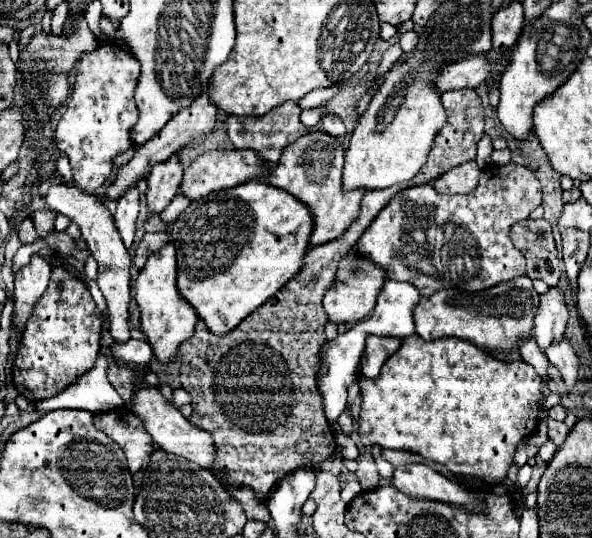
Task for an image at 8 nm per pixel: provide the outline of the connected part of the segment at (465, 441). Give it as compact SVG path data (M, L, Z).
M413 334L411 338L407 338L401 348L383 364L381 368L381 374L379 378L371 380L371 378L359 378L359 384L361 384L361 414L357 418L357 432L361 436L361 444L363 444L363 450L357 458L359 466L357 466L357 480L361 484L361 490L367 492L371 488L377 488L379 486L379 472L373 472L375 470L375 462L371 458L373 454L373 448L379 446L381 450L407 450L407 452L415 452L415 454L421 454L429 460L435 460L443 466L447 466L453 474L465 474L465 476L477 476L485 482L497 482L497 480L503 480L507 476L507 470L513 462L513 454L519 446L519 442L527 436L531 436L535 430L537 430L537 422L539 422L539 410L541 410L541 400L543 400L543 392L541 392L541 376L535 372L533 366L521 362L521 360L515 360L515 362L503 362L503 360L497 360L493 358L491 354L487 354L485 350L481 348L475 348L475 344L467 342L467 340L455 340L455 338L439 338L439 340L433 340L433 342L425 342L421 336Z

